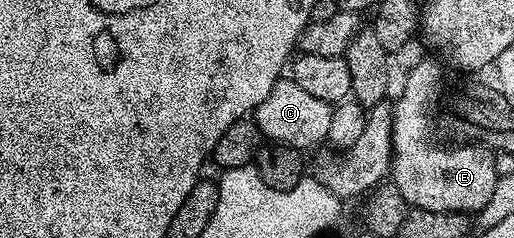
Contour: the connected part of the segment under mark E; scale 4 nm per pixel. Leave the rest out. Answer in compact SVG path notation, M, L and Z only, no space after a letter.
M421 60L405 76L405 85L401 88L401 97L393 109L393 166L391 183L403 194L410 209L422 208L432 212L463 212L476 214L483 210L487 202L491 202L498 180L495 174L495 155L488 147L474 146L472 143L440 148L433 141L433 124L429 115L437 108L437 99L441 92L437 87L441 84L441 68L433 60Z

